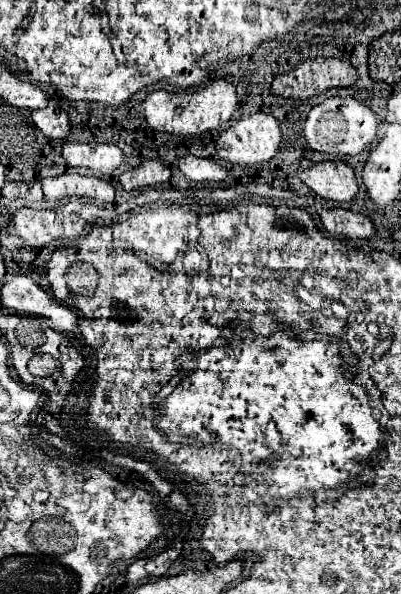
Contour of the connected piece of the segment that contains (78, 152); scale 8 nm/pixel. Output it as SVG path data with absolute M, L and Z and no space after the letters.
M63 142L63 158L69 166L89 168L97 174L109 176L123 162L123 152L115 144L97 142Z

